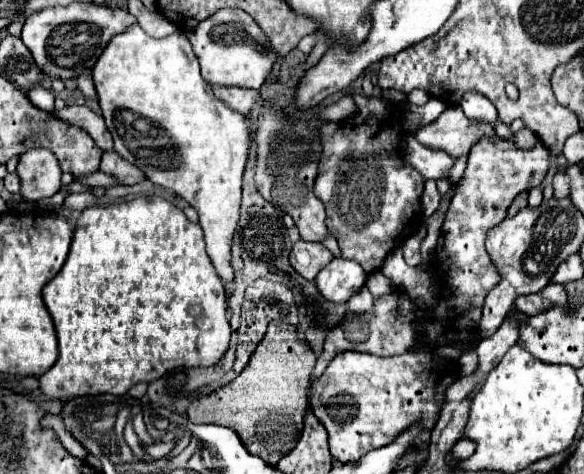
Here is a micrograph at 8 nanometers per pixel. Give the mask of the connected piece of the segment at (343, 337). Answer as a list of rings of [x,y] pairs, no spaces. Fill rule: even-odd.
[[[396,290],[390,296],[382,296],[374,302],[372,312],[366,314],[348,314],[326,338],[324,344],[324,352],[320,354],[316,368],[312,372],[312,380],[318,378],[328,362],[338,354],[338,352],[346,352],[346,350],[356,350],[356,352],[366,352],[366,354],[376,354],[376,356],[396,356],[396,354],[404,354],[412,348],[414,342],[414,328],[412,328],[412,320],[414,320],[414,304],[410,302],[410,298],[402,292]]]

